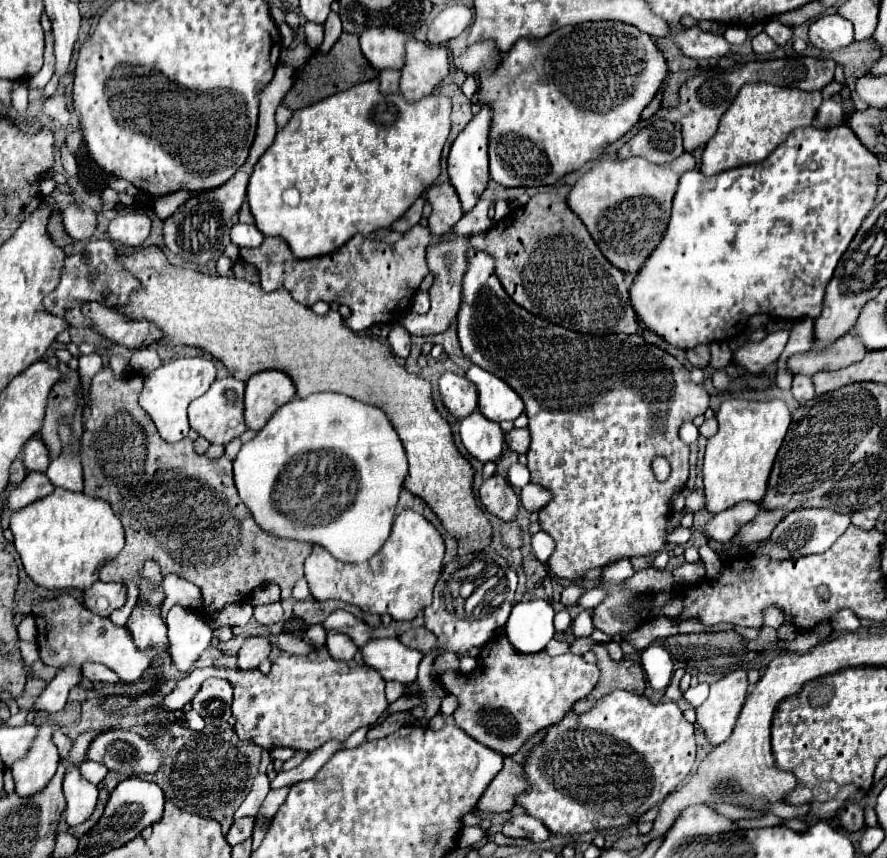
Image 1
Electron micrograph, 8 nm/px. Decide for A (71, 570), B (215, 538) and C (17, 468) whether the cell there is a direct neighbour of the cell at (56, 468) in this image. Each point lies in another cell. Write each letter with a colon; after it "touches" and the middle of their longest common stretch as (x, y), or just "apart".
A: touches (67, 489)
B: touches (81, 473)
C: apart

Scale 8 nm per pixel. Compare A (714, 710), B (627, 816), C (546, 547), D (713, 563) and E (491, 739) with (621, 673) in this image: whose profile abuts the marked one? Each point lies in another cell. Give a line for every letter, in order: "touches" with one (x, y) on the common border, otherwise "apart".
A: apart
B: touches (604, 694)
C: apart
D: apart
E: touches (592, 688)

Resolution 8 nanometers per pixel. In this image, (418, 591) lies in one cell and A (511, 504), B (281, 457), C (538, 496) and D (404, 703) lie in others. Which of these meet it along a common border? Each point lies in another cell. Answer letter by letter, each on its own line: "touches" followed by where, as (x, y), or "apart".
A: apart
B: touches (361, 561)
C: apart
D: apart

